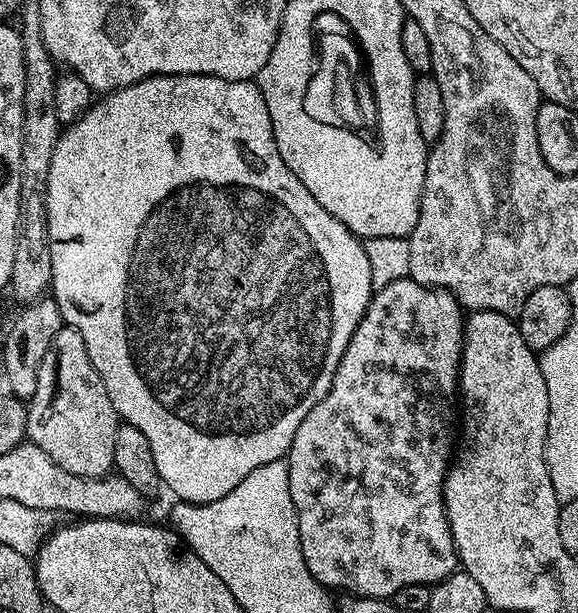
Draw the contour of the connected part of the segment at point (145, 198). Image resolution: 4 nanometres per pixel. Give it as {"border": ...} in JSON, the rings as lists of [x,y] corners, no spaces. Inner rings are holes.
{"border":[[[150,75],[147,79],[142,79],[136,83],[131,83],[128,87],[117,87],[106,92],[101,99],[92,102],[74,121],[68,122],[60,130],[59,140],[53,149],[53,159],[49,161],[49,181],[47,182],[47,244],[49,245],[49,257],[51,258],[51,285],[53,298],[59,307],[59,312],[66,326],[77,329],[81,337],[85,337],[85,349],[89,353],[89,361],[93,361],[93,369],[105,381],[105,389],[109,393],[109,401],[113,401],[113,409],[119,415],[123,423],[133,425],[133,429],[141,429],[145,433],[145,438],[149,440],[149,449],[153,449],[153,461],[157,461],[157,473],[169,485],[169,489],[174,493],[176,500],[193,503],[196,505],[218,504],[221,497],[225,497],[253,469],[261,465],[269,465],[273,461],[283,459],[291,449],[291,442],[297,433],[297,425],[305,421],[305,413],[329,393],[329,385],[333,385],[333,377],[337,373],[337,365],[365,313],[373,294],[372,276],[369,259],[366,256],[360,240],[352,235],[350,229],[341,225],[337,217],[325,213],[317,201],[293,177],[289,165],[281,161],[277,153],[277,141],[273,137],[273,121],[269,121],[269,109],[265,105],[265,97],[261,93],[258,82],[248,81],[238,83],[237,81],[225,81],[221,77],[213,75]]]}

